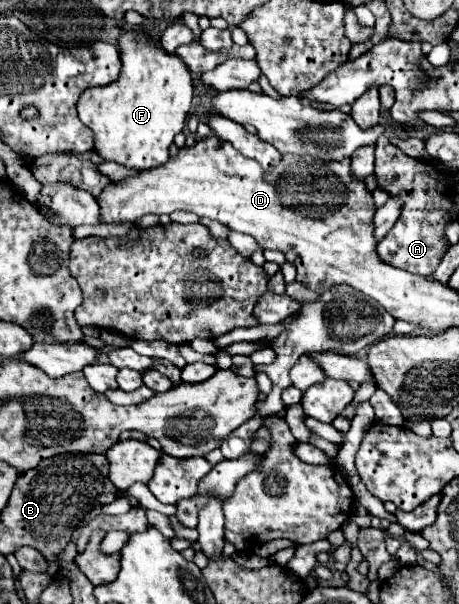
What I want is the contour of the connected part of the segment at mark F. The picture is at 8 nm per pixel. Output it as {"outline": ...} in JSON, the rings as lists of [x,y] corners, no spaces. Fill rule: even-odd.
{"outline":[[[140,33],[120,35],[122,73],[106,87],[82,93],[78,117],[94,133],[94,149],[104,161],[120,163],[128,169],[144,171],[146,163],[166,161],[168,147],[184,129],[192,105],[192,77],[184,61],[158,49],[156,41]]]}

